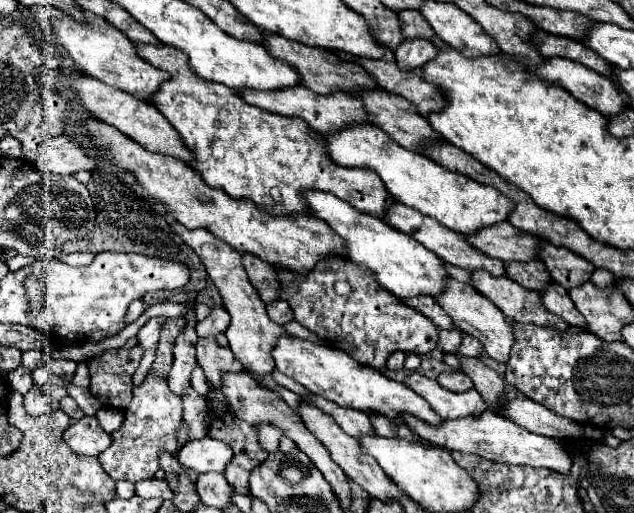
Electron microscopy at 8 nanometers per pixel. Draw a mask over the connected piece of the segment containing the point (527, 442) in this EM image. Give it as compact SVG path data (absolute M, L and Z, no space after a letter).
M489 409L481 415L481 419L443 421L441 427L429 427L425 421L411 417L411 415L403 415L403 417L405 417L407 425L411 427L411 431L415 431L419 437L431 441L433 445L449 449L449 451L475 453L483 459L501 461L501 463L509 463L509 465L529 465L535 469L545 467L545 469L551 469L551 471L557 471L563 475L569 473L571 463L573 463L569 451L557 439L547 439L543 435L529 433L527 429L519 427L517 423L511 423L511 419L503 417L501 413L493 413Z

